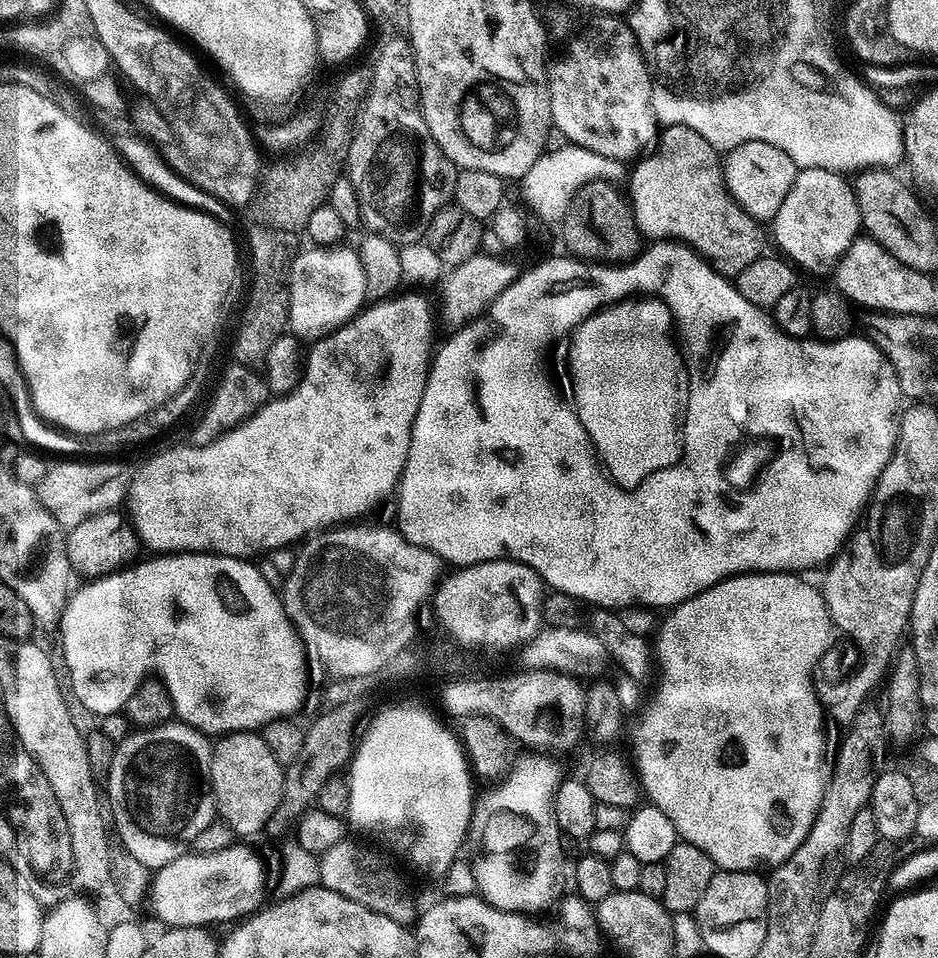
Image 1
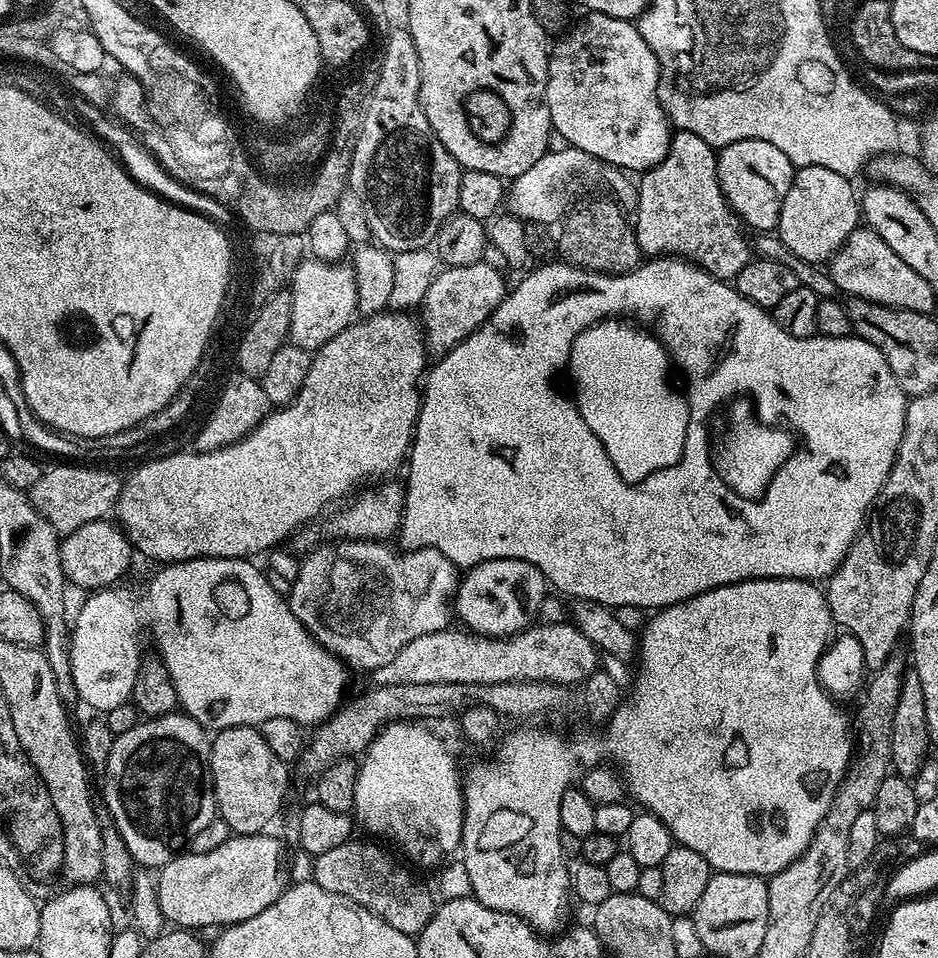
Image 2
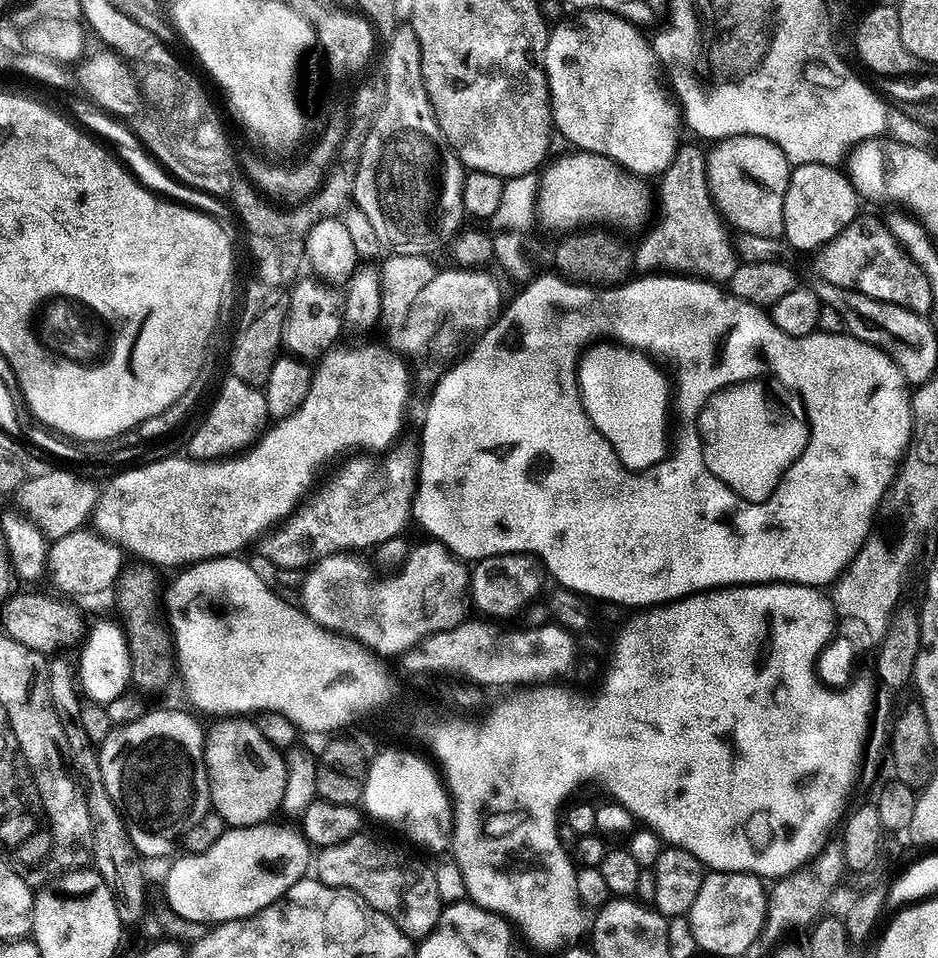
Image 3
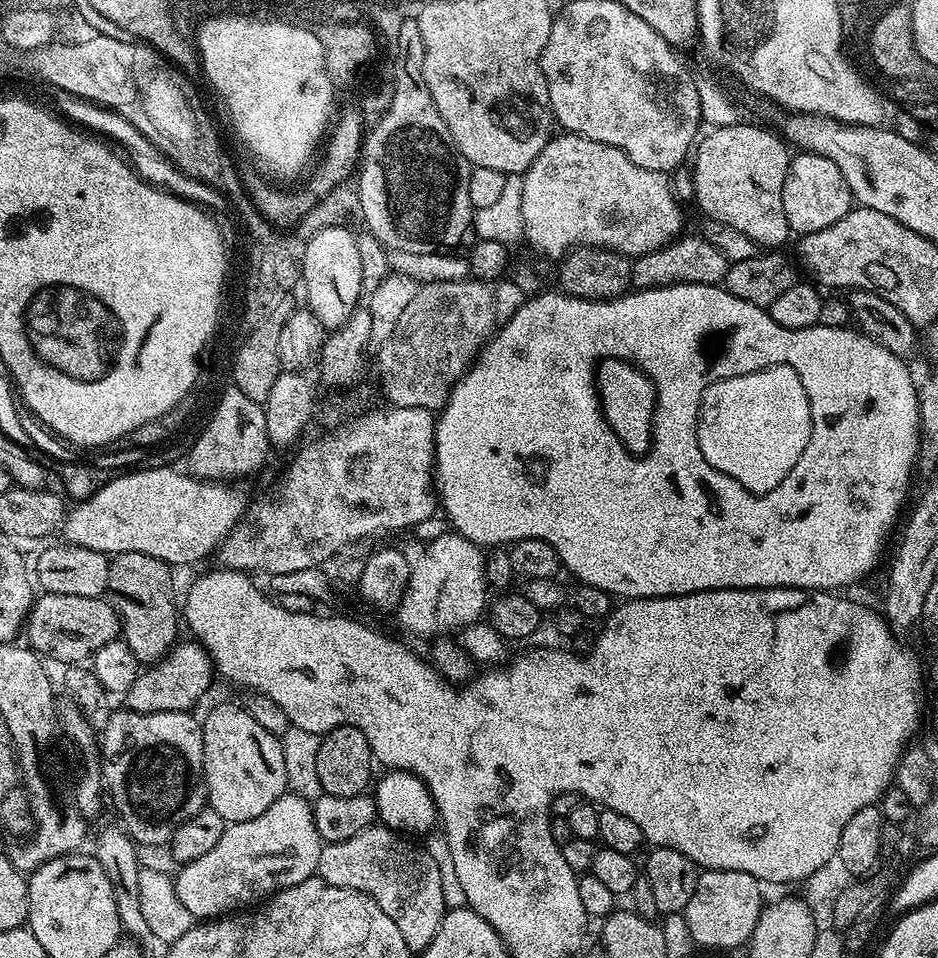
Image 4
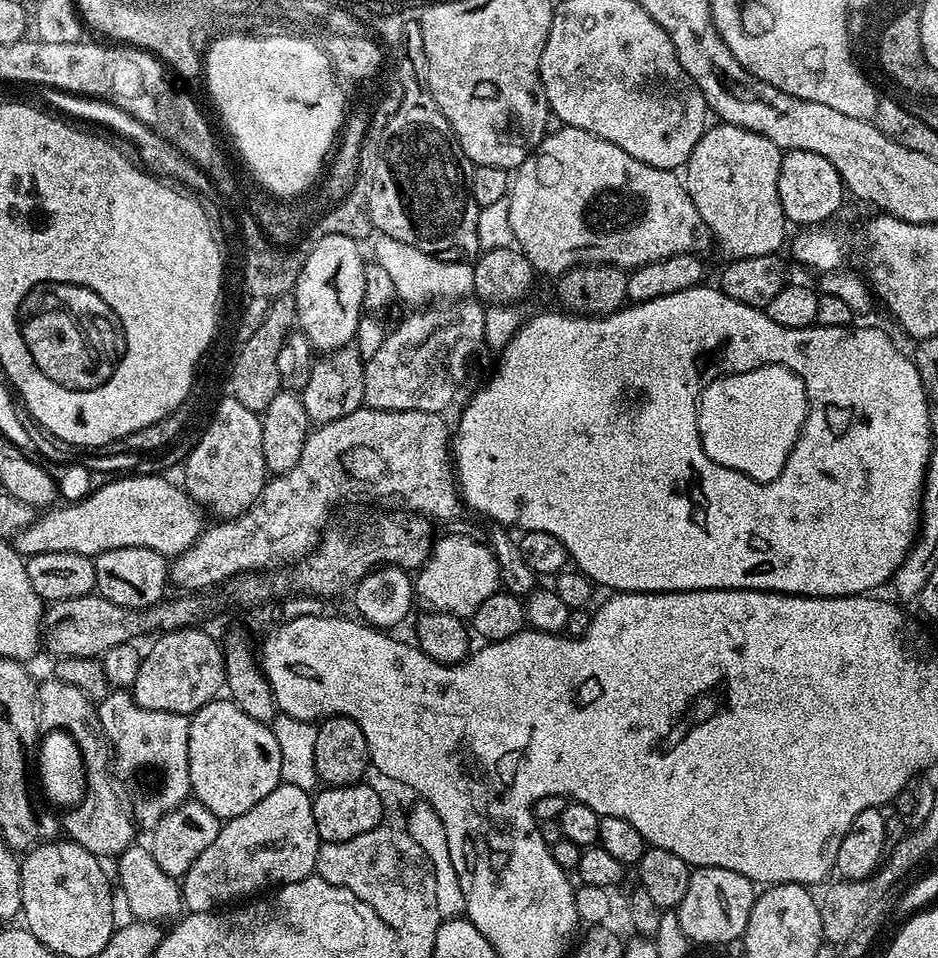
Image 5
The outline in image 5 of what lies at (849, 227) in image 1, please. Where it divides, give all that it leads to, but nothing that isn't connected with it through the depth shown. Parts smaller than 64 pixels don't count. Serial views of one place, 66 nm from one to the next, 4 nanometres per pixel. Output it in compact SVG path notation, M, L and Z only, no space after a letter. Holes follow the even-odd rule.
M806 150L784 152L780 157L780 173L778 174L778 198L782 202L784 219L789 225L824 226L828 219L844 204L846 189L844 180L822 158L822 154L814 154Z

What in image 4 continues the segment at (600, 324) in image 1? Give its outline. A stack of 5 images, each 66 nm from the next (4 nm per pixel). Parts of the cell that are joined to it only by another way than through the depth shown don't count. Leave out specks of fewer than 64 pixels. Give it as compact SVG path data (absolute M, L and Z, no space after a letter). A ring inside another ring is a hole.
M604 358L599 361L596 374L596 386L600 407L604 409L606 422L614 430L614 434L623 442L625 450L633 454L643 454L652 447L652 416L656 413L656 385L645 372L641 372L635 364L627 360Z

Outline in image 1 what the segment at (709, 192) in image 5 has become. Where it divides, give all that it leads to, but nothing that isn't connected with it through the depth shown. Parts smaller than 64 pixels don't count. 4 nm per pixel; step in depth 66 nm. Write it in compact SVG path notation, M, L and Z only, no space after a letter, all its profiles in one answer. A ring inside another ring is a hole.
M750 142L733 148L723 157L724 181L736 201L745 208L754 219L770 222L778 214L778 206L790 194L790 186L798 171L796 164L778 146L766 142Z

